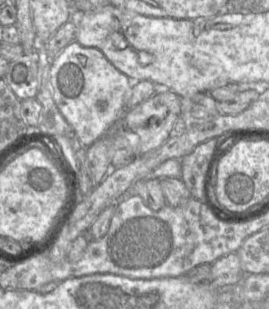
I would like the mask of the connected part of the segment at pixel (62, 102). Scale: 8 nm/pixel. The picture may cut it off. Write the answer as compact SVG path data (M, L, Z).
M76 41L51 61L49 78L57 108L85 147L104 137L117 123L132 85L138 82L116 69L99 49L84 47Z

